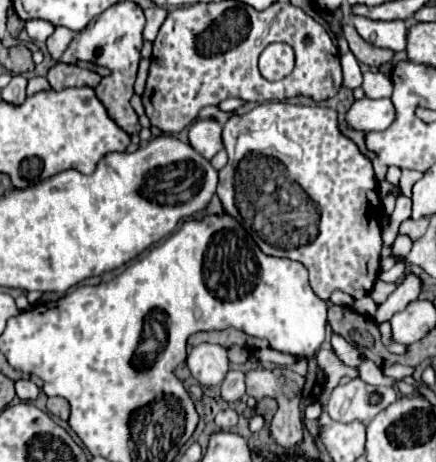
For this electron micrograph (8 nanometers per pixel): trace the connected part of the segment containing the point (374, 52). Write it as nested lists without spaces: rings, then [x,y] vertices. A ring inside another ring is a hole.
[[[345,23],[343,25],[343,35],[349,43],[349,49],[351,53],[357,57],[357,61],[365,63],[365,65],[371,65],[371,67],[381,67],[385,63],[389,63],[393,59],[393,51],[391,49],[379,49],[367,41],[363,41],[359,37],[359,33],[355,31],[353,25]]]

